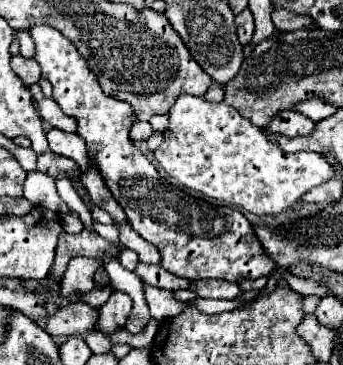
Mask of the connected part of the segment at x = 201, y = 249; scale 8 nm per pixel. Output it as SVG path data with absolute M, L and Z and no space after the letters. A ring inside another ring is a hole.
M46 24L32 26L28 32L36 44L34 60L40 64L42 78L54 88L52 98L64 114L76 120L76 134L86 142L88 160L98 168L108 190L126 212L130 226L160 250L160 266L164 270L186 280L220 278L238 282L240 278L256 280L268 276L276 268L276 264L264 256L250 222L236 208L212 206L204 200L188 198L180 188L174 188L160 178L156 166L130 138L130 126L136 120L136 112L128 102L116 100L100 90L96 74L88 70L88 64L68 38Z

